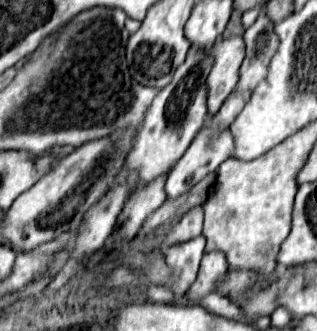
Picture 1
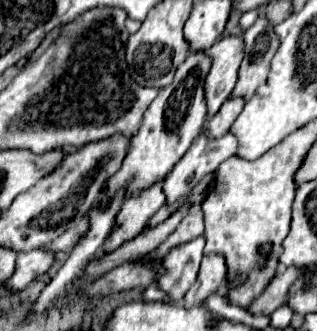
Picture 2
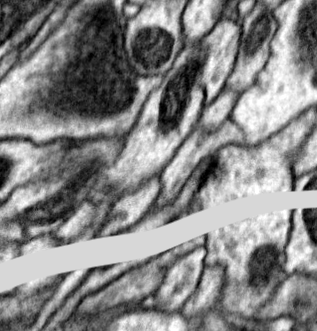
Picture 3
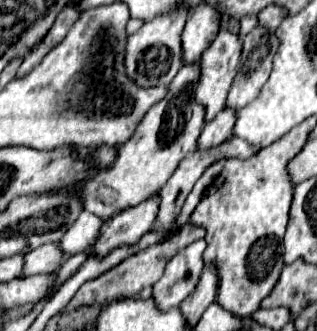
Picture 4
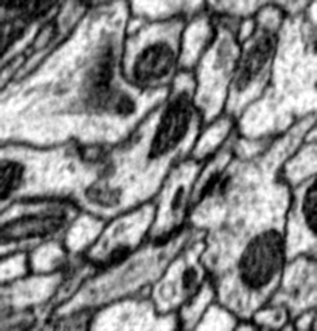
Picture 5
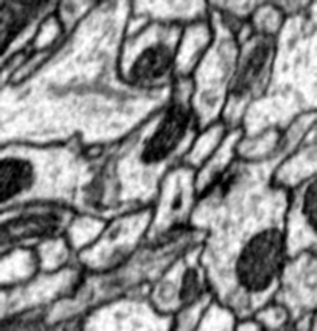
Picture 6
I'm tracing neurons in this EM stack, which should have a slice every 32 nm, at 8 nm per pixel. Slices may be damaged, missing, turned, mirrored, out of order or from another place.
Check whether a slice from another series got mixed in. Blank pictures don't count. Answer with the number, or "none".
none

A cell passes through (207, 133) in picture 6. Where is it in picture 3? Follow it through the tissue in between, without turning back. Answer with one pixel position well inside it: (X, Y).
(217, 112)

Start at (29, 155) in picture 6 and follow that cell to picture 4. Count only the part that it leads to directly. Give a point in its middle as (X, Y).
(171, 131)

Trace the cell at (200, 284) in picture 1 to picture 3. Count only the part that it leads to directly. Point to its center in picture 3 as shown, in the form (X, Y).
(211, 290)

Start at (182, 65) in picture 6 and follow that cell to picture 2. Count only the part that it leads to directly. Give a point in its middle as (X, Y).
(205, 26)

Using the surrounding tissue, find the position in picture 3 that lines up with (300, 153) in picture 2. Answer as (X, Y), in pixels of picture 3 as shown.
(299, 145)

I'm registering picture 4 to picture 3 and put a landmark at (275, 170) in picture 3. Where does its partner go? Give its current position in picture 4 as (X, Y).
(276, 178)

